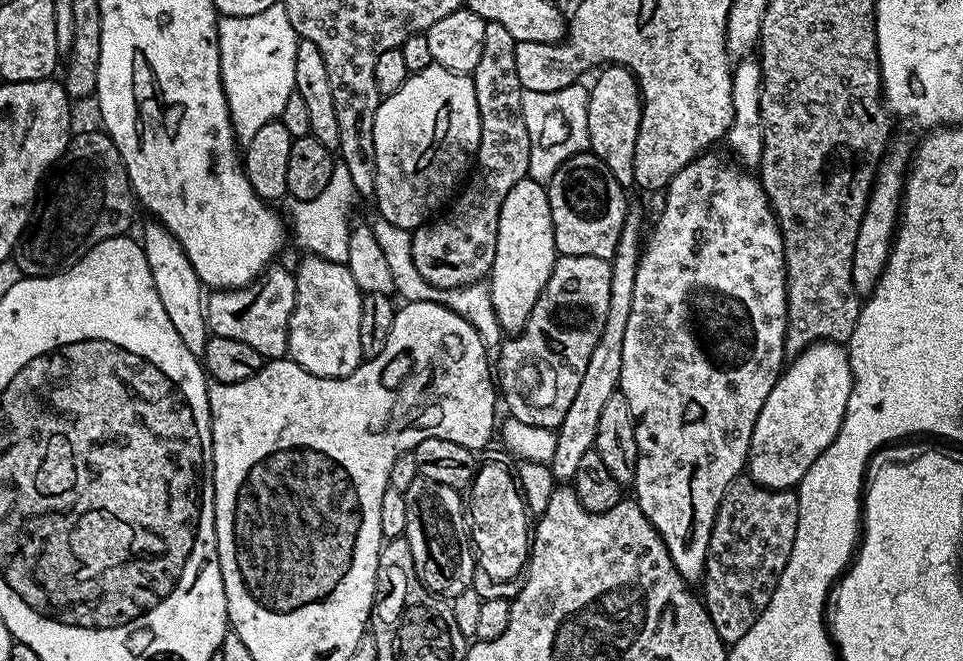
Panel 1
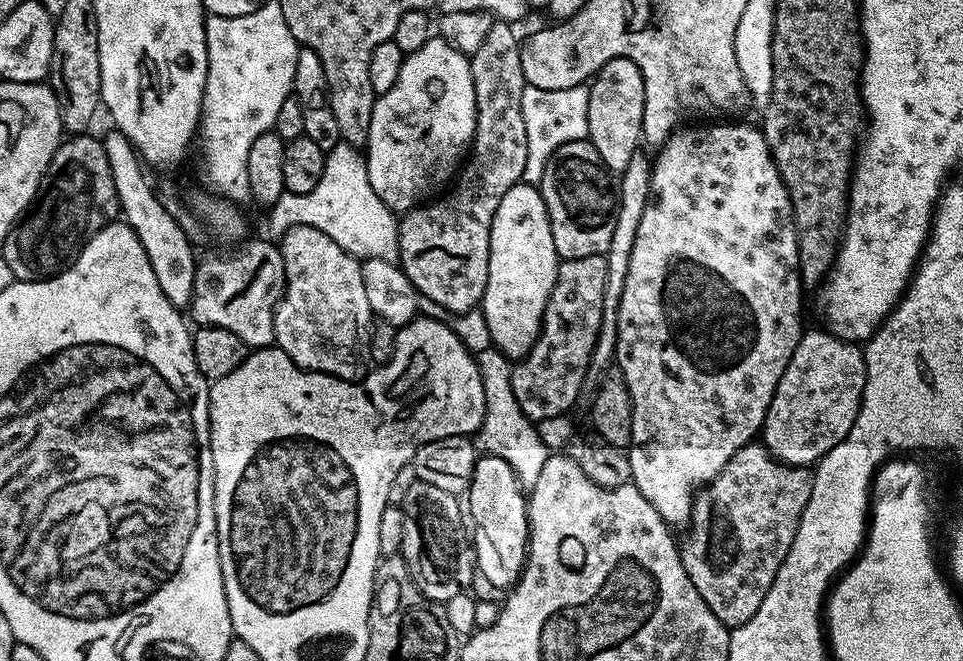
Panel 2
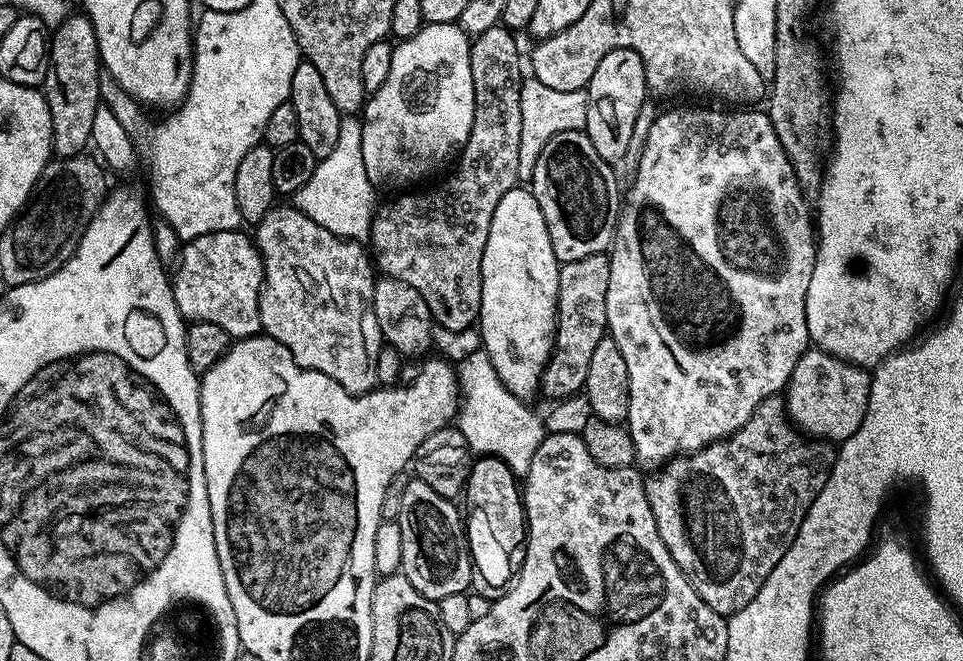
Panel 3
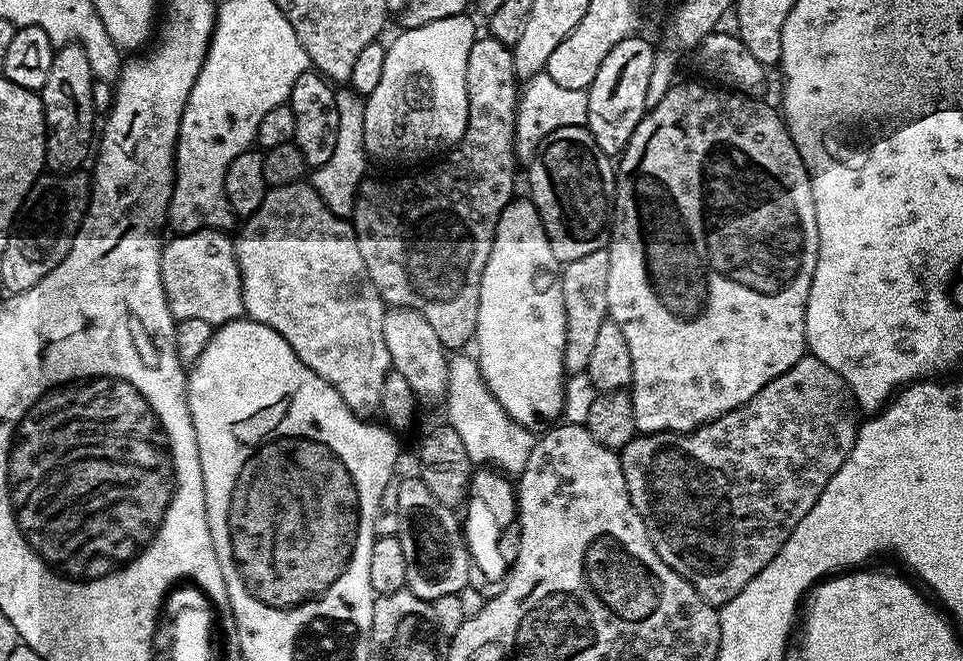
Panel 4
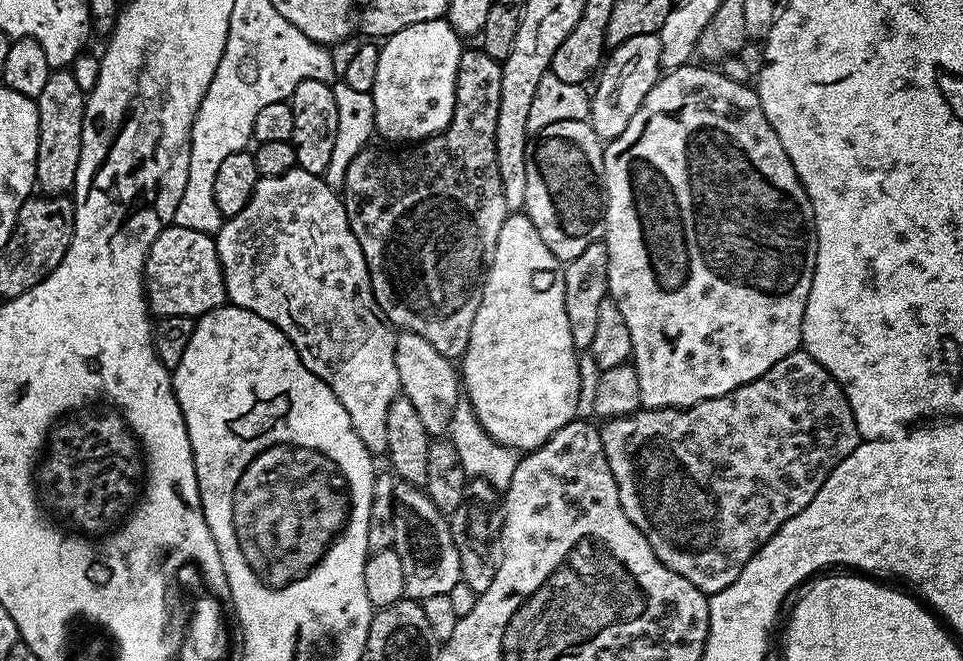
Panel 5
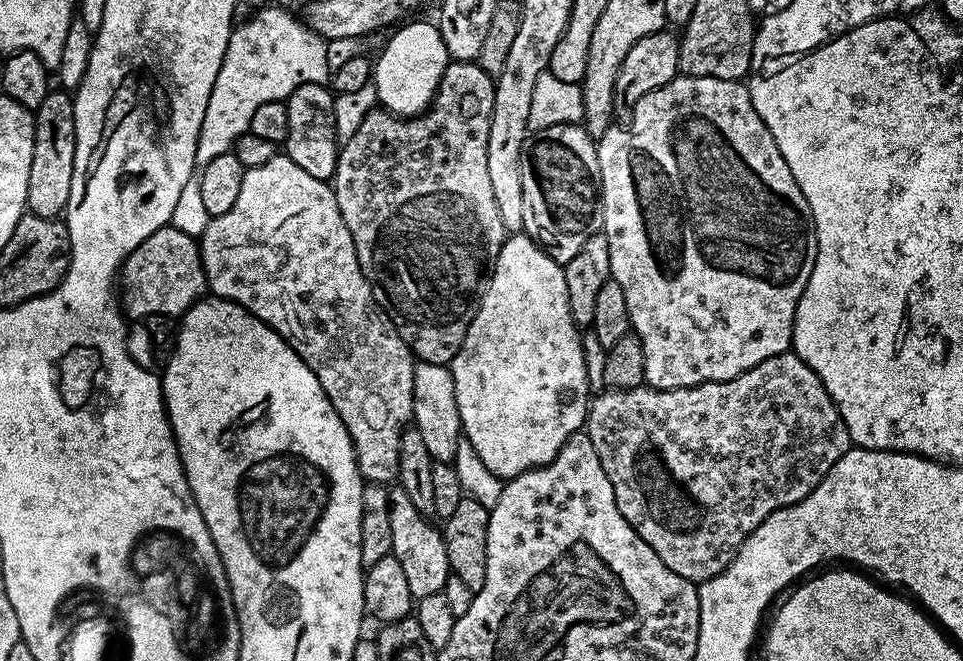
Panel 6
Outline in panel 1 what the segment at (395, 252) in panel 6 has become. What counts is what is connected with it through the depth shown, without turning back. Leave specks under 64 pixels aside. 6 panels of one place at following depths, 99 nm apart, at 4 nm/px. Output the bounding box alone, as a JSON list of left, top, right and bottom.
[412,22,530,288]

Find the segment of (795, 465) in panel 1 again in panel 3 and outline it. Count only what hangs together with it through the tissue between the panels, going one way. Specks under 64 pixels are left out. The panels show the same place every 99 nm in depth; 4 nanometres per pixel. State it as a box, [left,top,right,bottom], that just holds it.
[786,346,872,442]

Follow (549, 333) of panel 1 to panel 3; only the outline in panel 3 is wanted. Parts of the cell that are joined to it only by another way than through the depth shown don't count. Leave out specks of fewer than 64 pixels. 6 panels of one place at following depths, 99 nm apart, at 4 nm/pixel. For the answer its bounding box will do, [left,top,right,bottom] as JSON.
[540,253,610,402]

